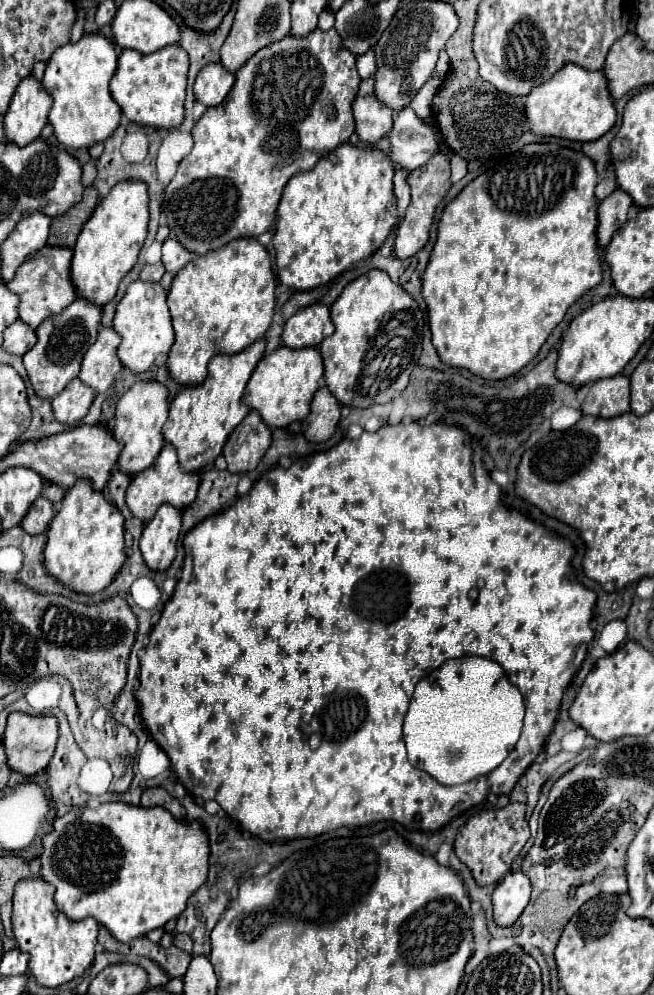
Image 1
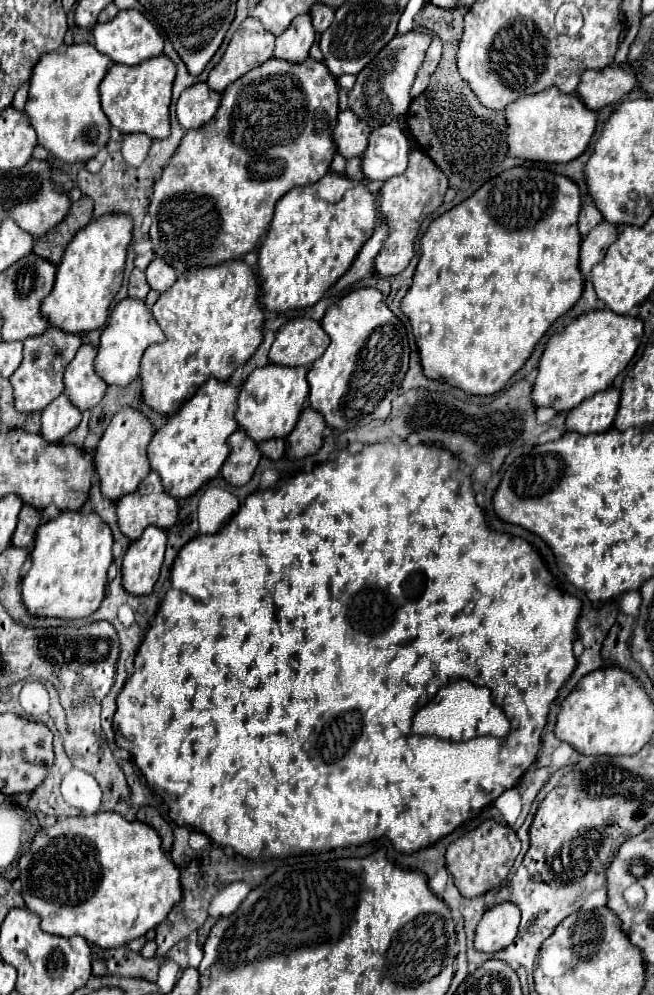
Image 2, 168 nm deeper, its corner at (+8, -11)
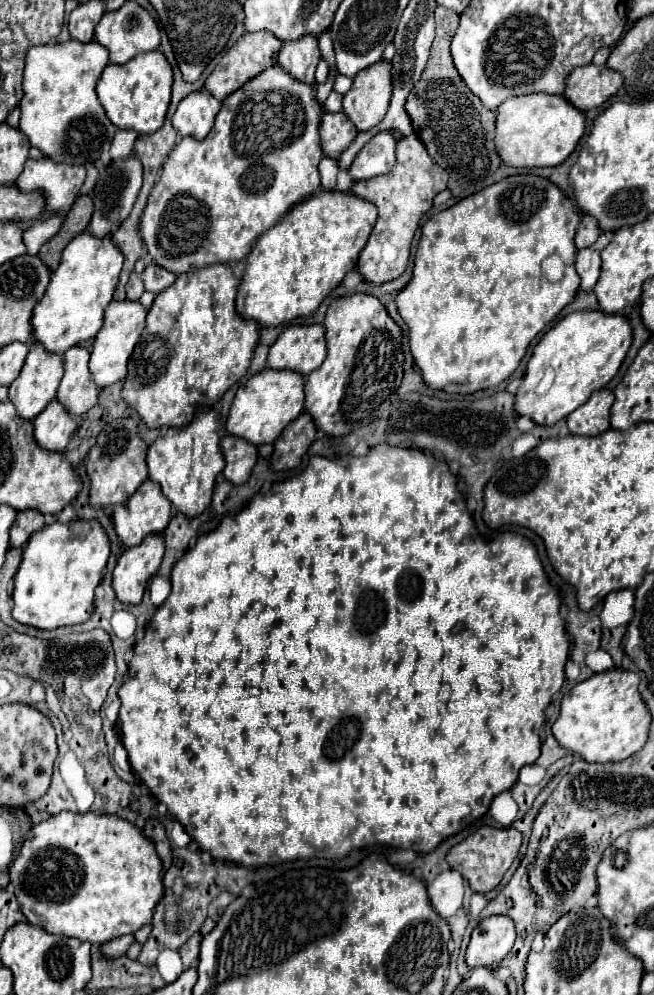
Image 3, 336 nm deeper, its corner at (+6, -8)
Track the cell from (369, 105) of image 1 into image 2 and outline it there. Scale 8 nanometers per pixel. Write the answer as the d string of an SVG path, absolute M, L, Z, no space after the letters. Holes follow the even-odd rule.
M341 111L337 115L337 125L333 129L333 141L335 141L335 149L345 157L361 157L361 153L365 151L365 145L369 141L369 125L365 125L365 121L361 121L353 111Z

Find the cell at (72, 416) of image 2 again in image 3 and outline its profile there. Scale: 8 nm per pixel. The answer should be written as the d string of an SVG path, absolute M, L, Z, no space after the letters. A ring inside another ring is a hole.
M57 400L49 402L49 406L33 420L35 440L45 450L65 450L67 440L77 430L77 422L65 410L65 406Z

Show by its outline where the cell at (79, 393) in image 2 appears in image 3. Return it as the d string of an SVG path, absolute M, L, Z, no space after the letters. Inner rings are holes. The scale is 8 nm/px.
M73 346L65 354L65 376L57 390L57 400L75 416L89 412L97 404L99 388L87 368L89 350Z

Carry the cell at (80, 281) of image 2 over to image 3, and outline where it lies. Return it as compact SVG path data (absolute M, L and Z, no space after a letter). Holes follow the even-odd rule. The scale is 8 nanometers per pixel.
M91 232L77 234L63 250L61 264L51 274L47 292L33 310L33 338L57 354L65 354L67 348L93 338L101 330L103 312L113 300L121 266L123 252L113 242L113 236L95 238Z

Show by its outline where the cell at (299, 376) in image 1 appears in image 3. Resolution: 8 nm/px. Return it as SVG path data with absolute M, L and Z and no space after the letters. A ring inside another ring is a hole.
M265 368L257 374L253 374L243 386L239 386L235 400L231 404L231 412L227 416L225 428L229 434L245 438L247 442L259 446L259 444L271 444L283 428L293 422L305 406L305 394L303 394L303 376L299 372L291 370L273 370Z

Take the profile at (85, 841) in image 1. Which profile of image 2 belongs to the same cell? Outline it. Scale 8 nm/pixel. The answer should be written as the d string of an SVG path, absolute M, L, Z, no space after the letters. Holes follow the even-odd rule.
M99 811L95 815L85 815L85 817L67 817L67 819L57 819L55 825L37 831L37 835L31 841L31 847L27 853L21 855L19 859L19 879L23 883L21 895L25 899L25 905L29 911L39 915L41 919L41 929L51 935L61 935L61 937L73 937L81 935L89 945L97 945L101 949L113 949L117 945L125 945L131 939L137 939L145 935L149 929L157 927L169 913L169 909L177 903L177 897L181 897L181 885L179 885L179 869L173 865L171 857L161 851L159 847L159 837L153 827L141 823L141 821L125 821L119 813L113 811Z

